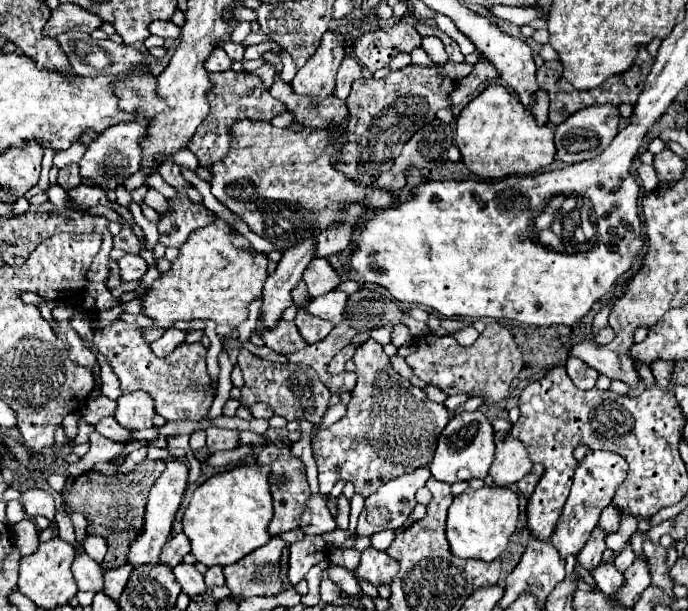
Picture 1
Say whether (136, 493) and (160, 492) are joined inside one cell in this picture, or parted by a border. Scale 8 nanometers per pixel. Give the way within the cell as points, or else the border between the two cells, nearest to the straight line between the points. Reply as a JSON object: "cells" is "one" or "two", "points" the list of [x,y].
{"cells":"two","points":[[128,563],[128,554],[130,553],[132,542],[135,542],[144,531],[148,492],[156,476]]}

